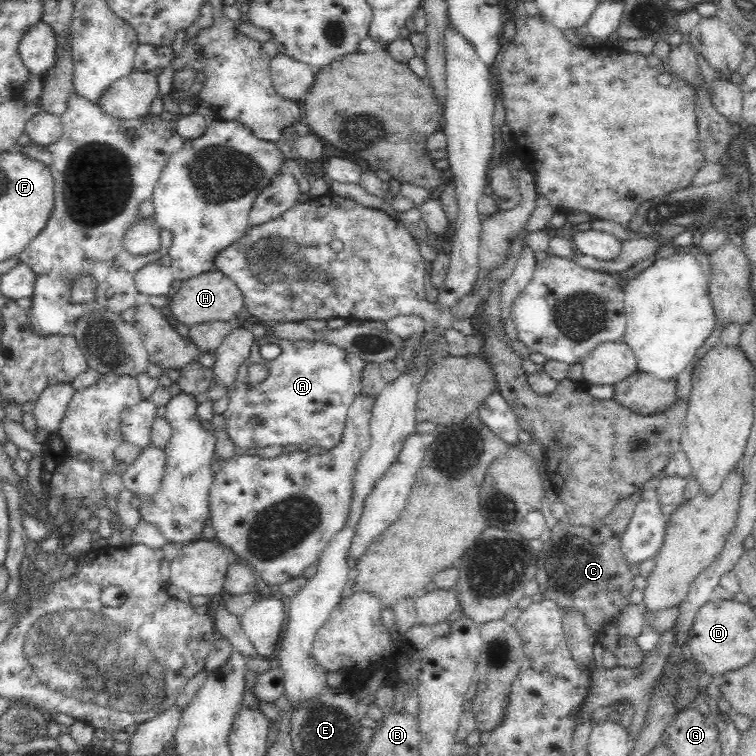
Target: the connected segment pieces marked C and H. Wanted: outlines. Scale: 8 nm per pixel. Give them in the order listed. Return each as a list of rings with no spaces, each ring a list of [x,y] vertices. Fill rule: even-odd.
[[[643,486],[636,489],[636,492],[618,502],[608,516],[602,521],[596,520],[592,526],[582,527],[565,520],[558,521],[551,530],[550,540],[537,552],[535,577],[540,583],[538,597],[556,602],[559,609],[570,608],[582,612],[590,634],[599,632],[602,622],[616,618],[620,606],[630,604],[634,578],[621,545],[628,522],[644,490]]]
[[[213,269],[182,281],[178,291],[168,297],[165,313],[174,318],[178,324],[190,328],[194,324],[204,324],[204,322],[232,320],[242,307],[243,298],[240,289],[227,276]]]

